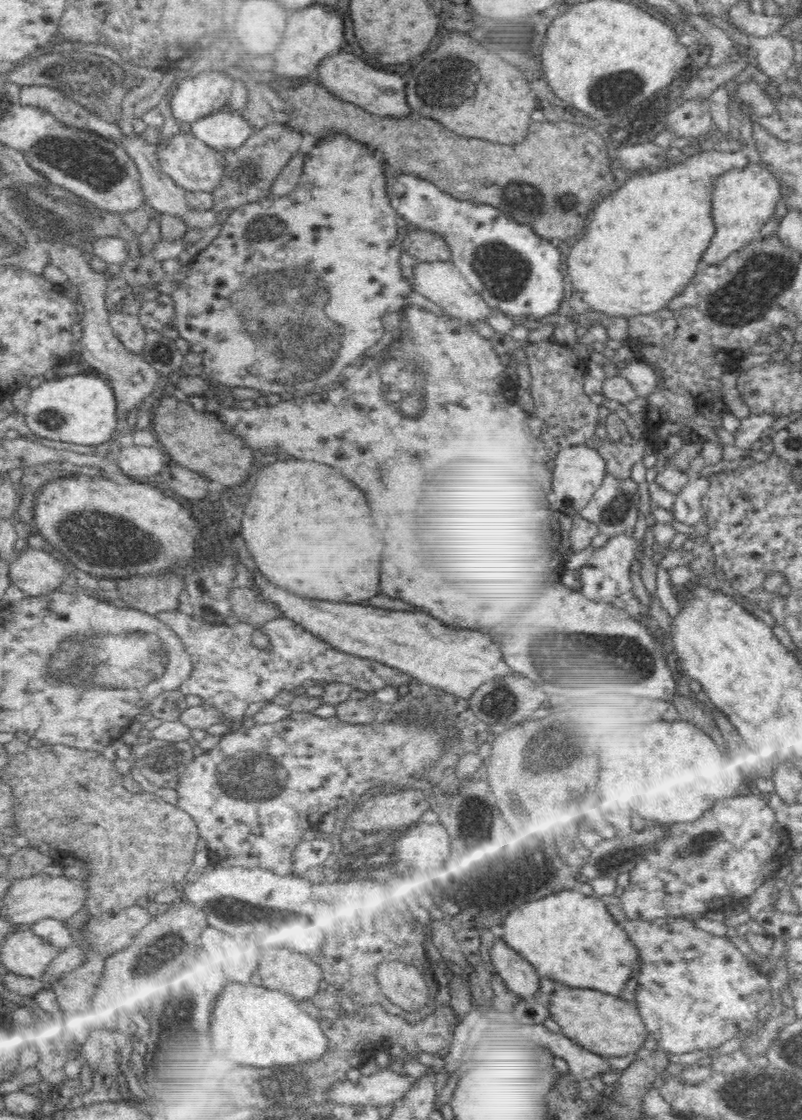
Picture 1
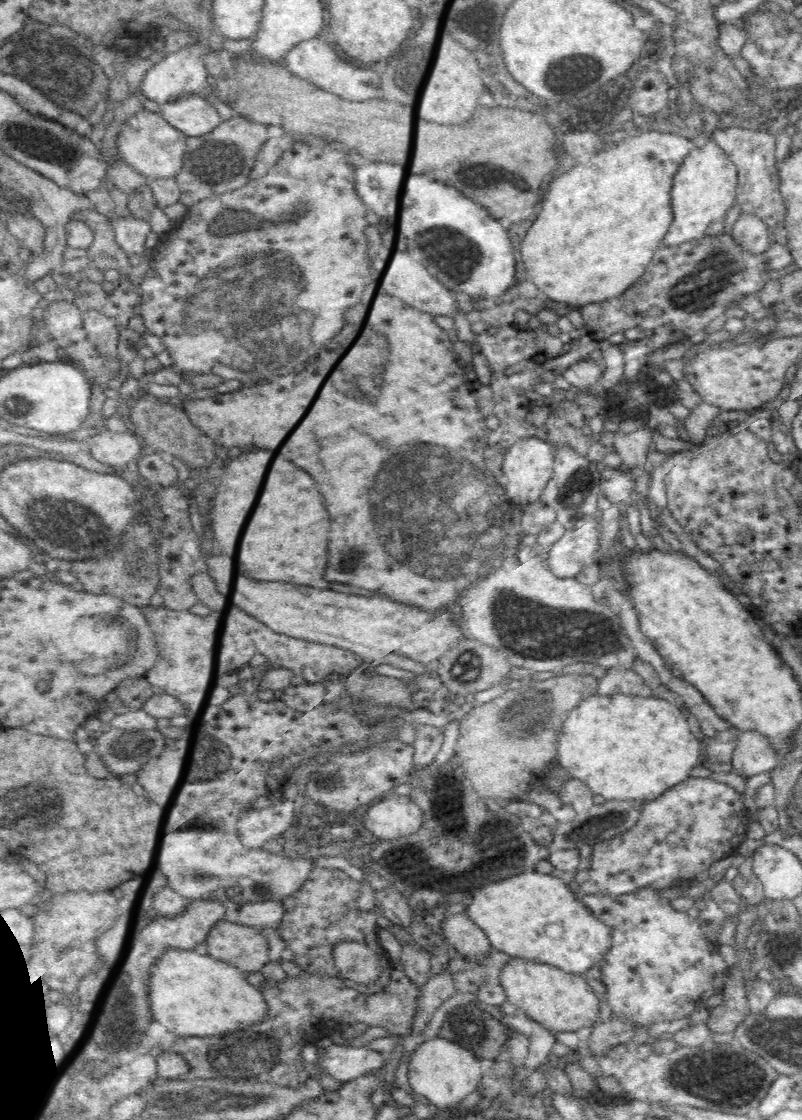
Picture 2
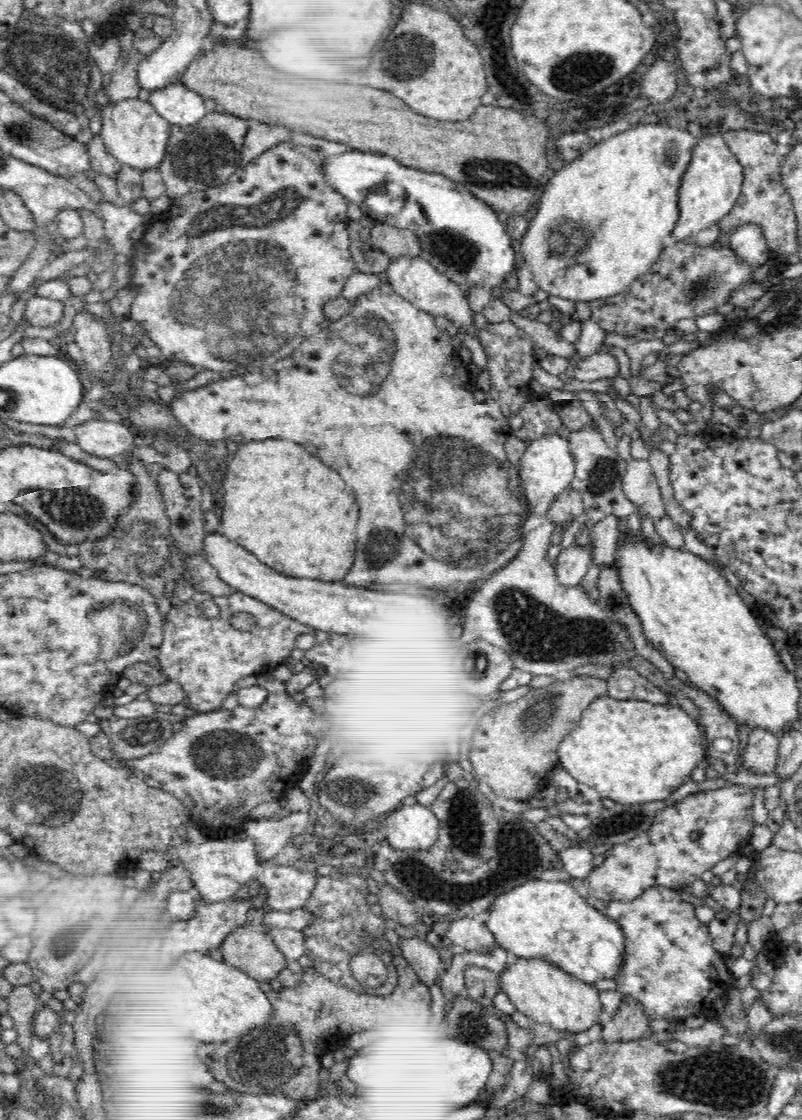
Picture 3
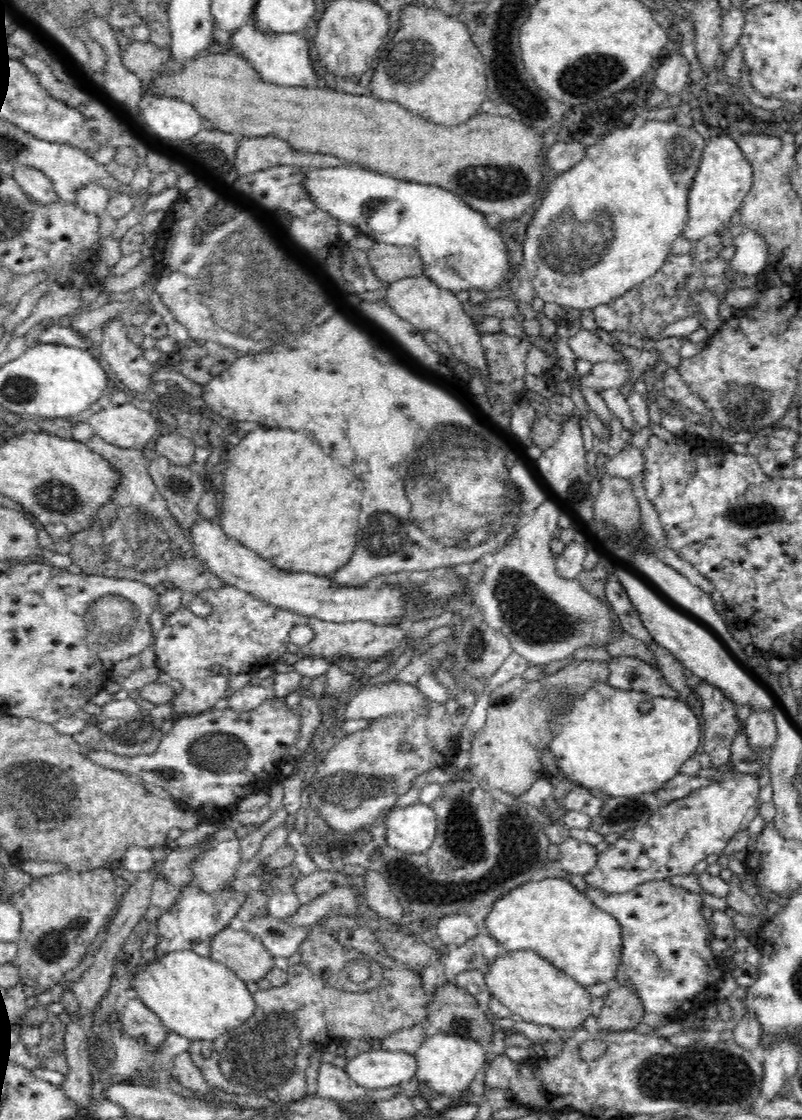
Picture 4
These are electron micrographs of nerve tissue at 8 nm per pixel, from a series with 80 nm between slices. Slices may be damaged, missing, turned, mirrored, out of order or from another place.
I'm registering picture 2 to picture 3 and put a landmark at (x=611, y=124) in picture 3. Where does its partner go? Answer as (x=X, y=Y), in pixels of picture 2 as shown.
(x=608, y=126)

